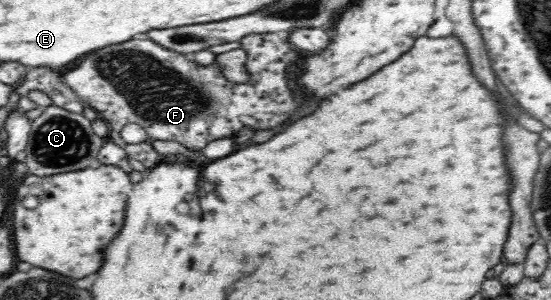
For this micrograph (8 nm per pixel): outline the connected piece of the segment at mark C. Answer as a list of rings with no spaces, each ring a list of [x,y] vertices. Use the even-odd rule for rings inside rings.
[[[52,104],[42,108],[41,114],[30,121],[30,138],[21,160],[27,165],[27,174],[35,176],[51,176],[87,166],[101,166],[98,154],[105,142],[106,138],[93,132],[92,121],[82,112],[74,113]]]

